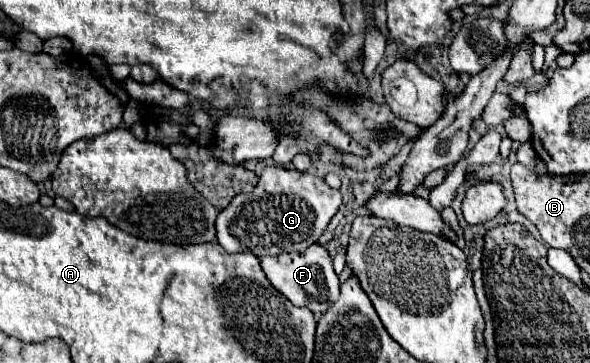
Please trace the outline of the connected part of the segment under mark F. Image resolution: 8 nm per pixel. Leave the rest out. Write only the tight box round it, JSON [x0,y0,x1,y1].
[261,245,339,315]

